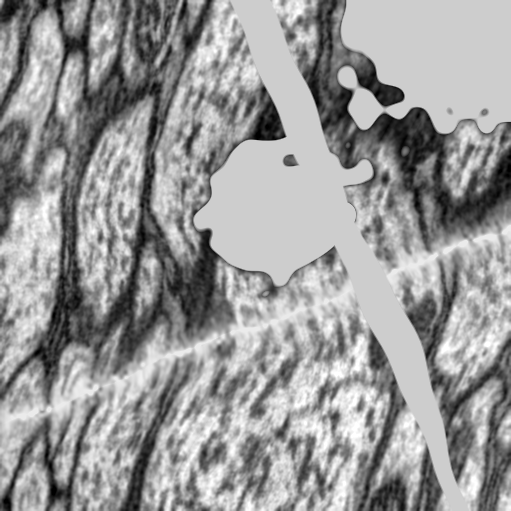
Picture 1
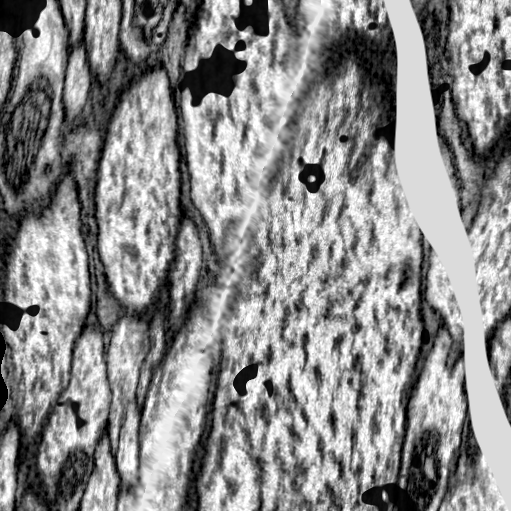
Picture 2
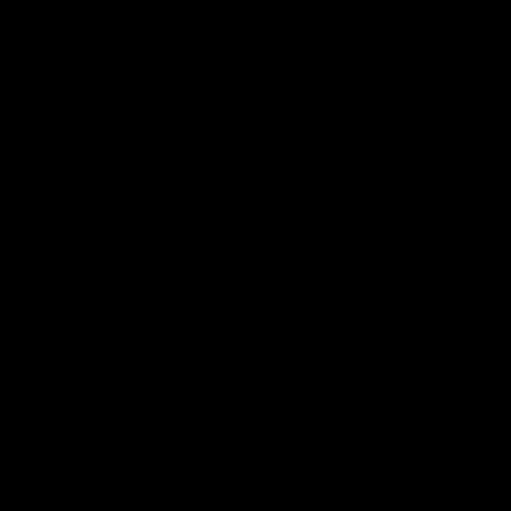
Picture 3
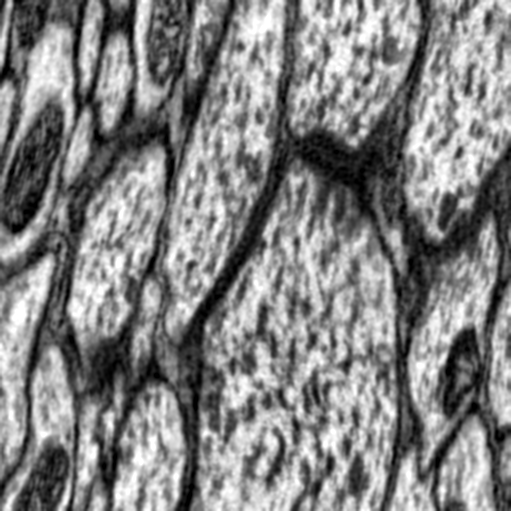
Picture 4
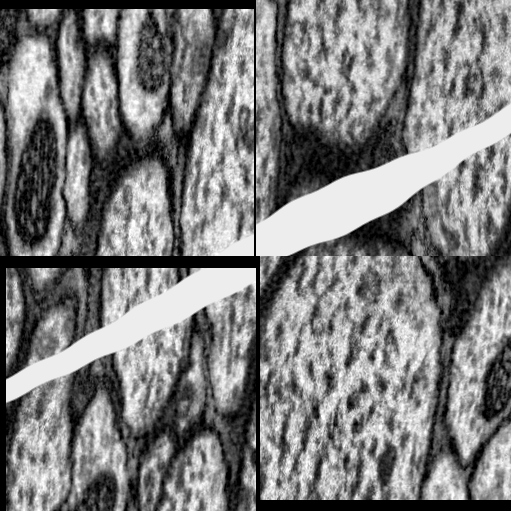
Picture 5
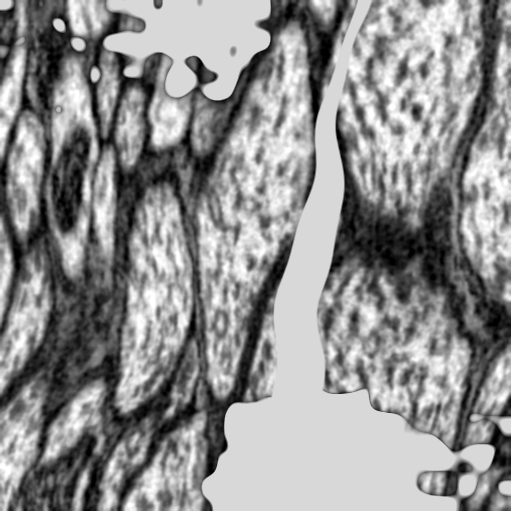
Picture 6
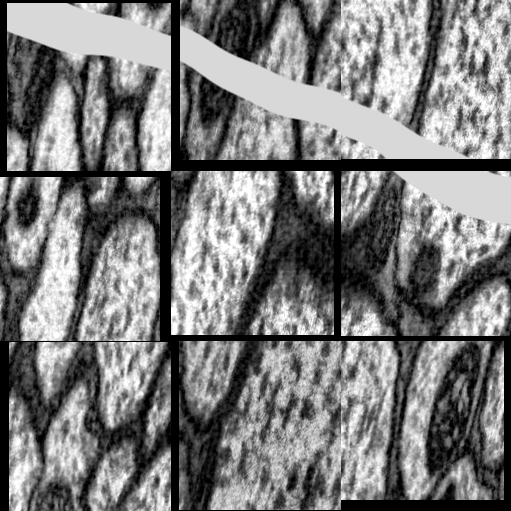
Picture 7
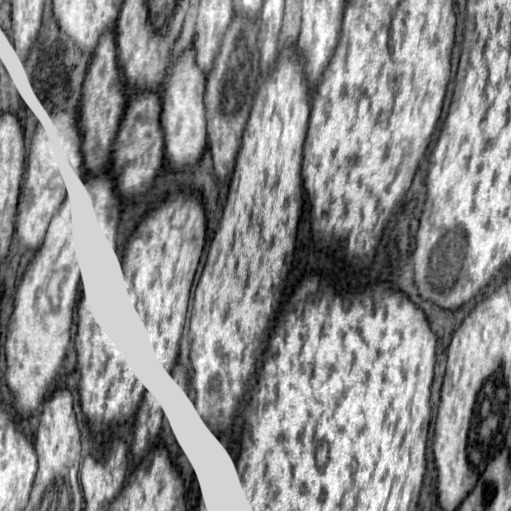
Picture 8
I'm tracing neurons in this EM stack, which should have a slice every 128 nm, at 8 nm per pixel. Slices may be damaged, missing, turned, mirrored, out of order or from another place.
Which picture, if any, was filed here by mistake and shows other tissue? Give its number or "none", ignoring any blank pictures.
none

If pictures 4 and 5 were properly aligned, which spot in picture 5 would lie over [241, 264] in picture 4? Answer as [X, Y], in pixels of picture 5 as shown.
[277, 275]

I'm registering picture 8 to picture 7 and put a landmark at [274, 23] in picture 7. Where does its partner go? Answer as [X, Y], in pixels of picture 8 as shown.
[273, 39]

